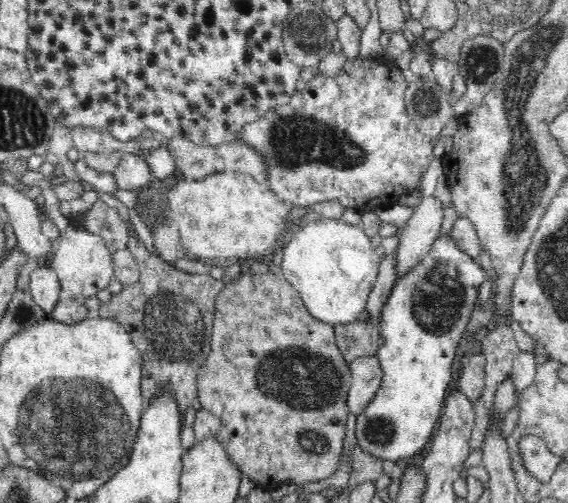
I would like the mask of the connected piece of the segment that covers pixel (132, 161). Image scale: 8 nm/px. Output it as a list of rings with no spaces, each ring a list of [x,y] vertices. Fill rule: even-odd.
[[[139,154],[122,156],[114,171],[114,178],[118,188],[124,191],[138,190],[154,180],[150,164]]]

